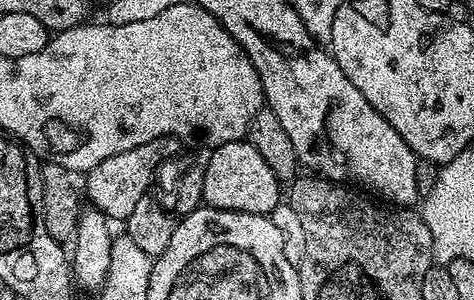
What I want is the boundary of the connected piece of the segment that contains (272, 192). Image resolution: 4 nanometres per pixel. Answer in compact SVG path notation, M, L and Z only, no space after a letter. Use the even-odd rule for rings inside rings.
M243 138L233 140L227 144L217 145L211 152L214 153L207 160L204 160L204 194L202 195L202 203L205 207L265 216L277 206L280 202L280 196L278 196L280 181L276 178L276 174L272 174L268 162L264 162L264 157L260 154L260 150L256 150L256 146L252 146L249 139Z

